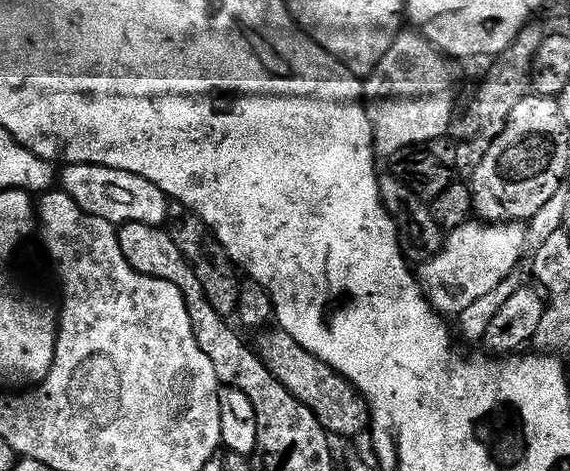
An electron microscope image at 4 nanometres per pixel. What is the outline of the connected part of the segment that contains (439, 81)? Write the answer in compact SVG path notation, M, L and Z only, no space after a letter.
M407 29L395 36L393 45L383 54L379 64L362 80L367 115L371 118L371 135L380 156L395 155L403 150L406 152L448 134L453 123L451 109L455 105L455 79L451 76L451 67L447 62L448 56L434 47L425 36Z

